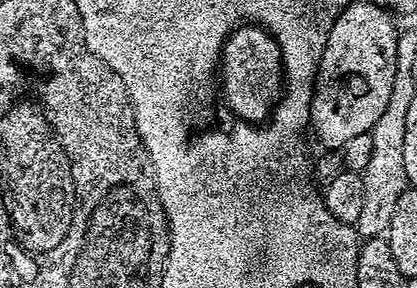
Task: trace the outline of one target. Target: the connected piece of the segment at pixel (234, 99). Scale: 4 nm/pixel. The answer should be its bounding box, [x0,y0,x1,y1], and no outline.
[221,24,297,132]

